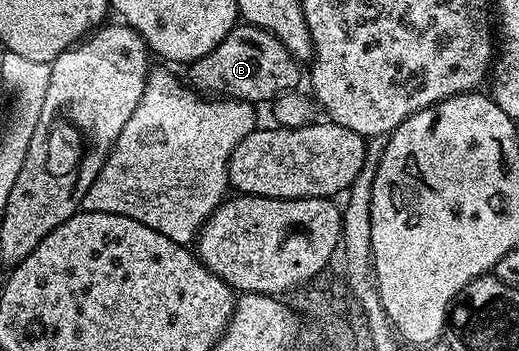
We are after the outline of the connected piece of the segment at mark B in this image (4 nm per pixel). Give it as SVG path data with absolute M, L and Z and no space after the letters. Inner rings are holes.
M238 24L206 56L202 56L187 67L187 81L197 91L208 96L236 98L239 102L253 104L271 103L283 94L295 91L300 82L301 63L270 32L257 26Z

